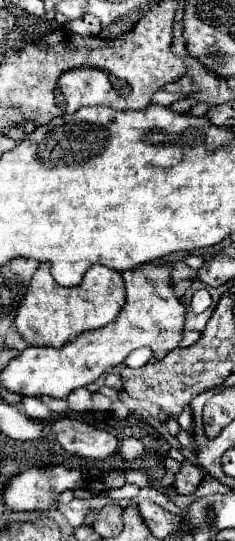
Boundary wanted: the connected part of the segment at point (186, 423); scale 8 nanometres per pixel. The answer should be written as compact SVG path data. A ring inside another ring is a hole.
M189 406L181 412L181 416L177 418L177 422L179 422L181 430L185 430L185 432L193 434L193 412L191 412L191 408L189 408Z

